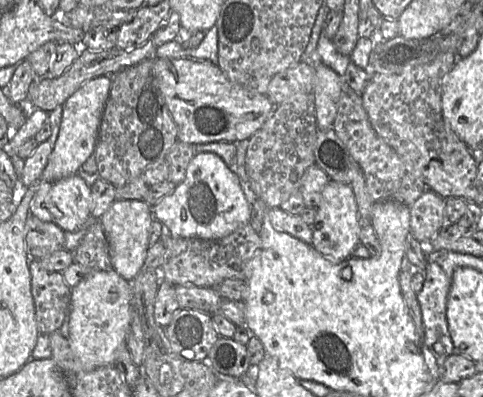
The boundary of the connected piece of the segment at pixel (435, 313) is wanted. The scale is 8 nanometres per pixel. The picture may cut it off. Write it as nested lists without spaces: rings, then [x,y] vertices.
[[[427,250],[429,263],[425,271],[426,278],[417,298],[424,325],[423,344],[431,350],[435,364],[441,367],[455,351],[446,316],[450,281],[443,267],[435,261],[435,256],[430,254]]]

